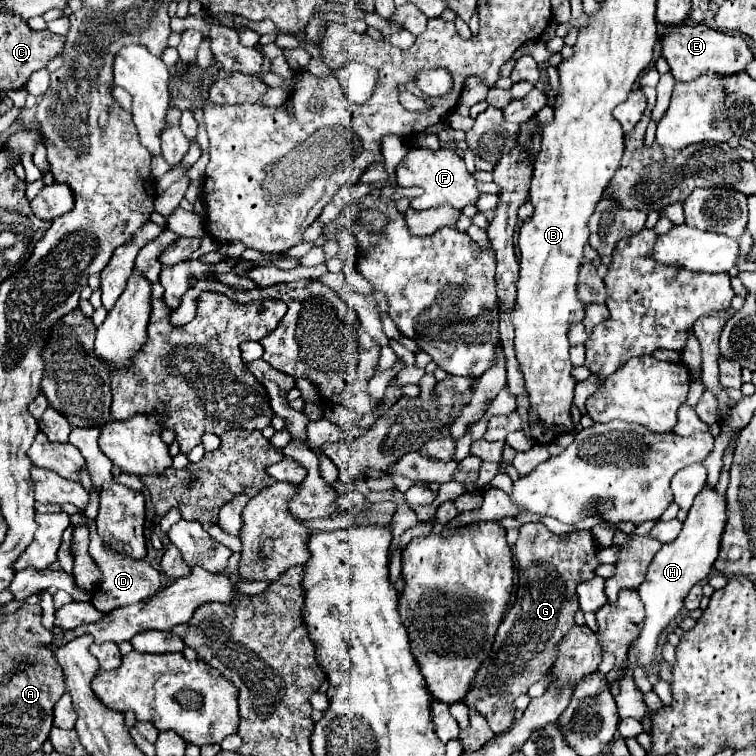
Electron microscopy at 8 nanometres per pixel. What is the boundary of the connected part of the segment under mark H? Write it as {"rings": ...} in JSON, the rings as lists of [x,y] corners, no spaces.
{"rings":[[[705,485],[699,491],[699,495],[695,497],[695,501],[693,501],[693,505],[689,509],[689,515],[683,521],[683,529],[681,529],[679,537],[673,543],[663,545],[659,549],[659,553],[653,557],[653,561],[649,565],[649,571],[647,571],[647,577],[637,589],[639,595],[641,595],[641,601],[645,605],[647,617],[645,617],[643,629],[641,629],[641,635],[635,641],[635,647],[629,653],[629,667],[625,669],[625,679],[619,681],[621,693],[615,697],[621,719],[633,717],[633,719],[641,721],[647,715],[647,707],[645,707],[645,703],[641,699],[643,693],[633,681],[635,663],[639,663],[645,673],[649,673],[653,669],[659,633],[679,615],[679,611],[683,609],[683,599],[689,593],[689,589],[695,583],[699,583],[699,581],[709,577],[709,573],[713,569],[713,563],[715,563],[715,559],[719,555],[719,543],[721,543],[721,535],[723,535],[725,523],[727,523],[727,499],[723,495],[719,495],[715,487],[707,487]]]}

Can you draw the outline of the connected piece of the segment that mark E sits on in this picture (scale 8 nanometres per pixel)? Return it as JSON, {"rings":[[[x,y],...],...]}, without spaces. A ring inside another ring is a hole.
{"rings":[[[703,23],[667,27],[661,39],[661,55],[669,63],[671,73],[677,81],[693,81],[703,71],[717,71],[717,73],[733,75],[733,73],[745,71],[745,65],[753,59],[753,53],[741,35],[727,35],[723,31],[709,29]]]}

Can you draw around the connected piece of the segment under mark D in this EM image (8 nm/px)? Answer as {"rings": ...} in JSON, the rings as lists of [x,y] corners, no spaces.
{"rings":[[[97,531],[91,533],[89,555],[93,557],[93,561],[97,563],[97,567],[103,573],[103,581],[93,591],[93,599],[91,599],[91,605],[97,611],[107,613],[107,611],[111,611],[115,607],[121,607],[121,605],[131,605],[131,603],[145,601],[147,597],[155,595],[159,591],[159,587],[161,587],[161,575],[147,561],[123,561],[121,557],[115,557],[115,553],[111,553],[103,545],[103,541],[97,535]]]}

